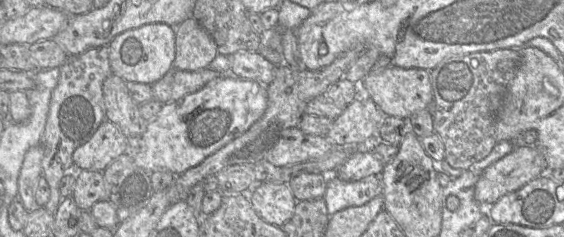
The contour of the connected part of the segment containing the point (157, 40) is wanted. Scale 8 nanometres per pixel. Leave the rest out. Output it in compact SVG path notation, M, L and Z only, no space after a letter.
M150 23L117 35L108 44L112 73L127 83L153 85L173 68L175 59L175 28L166 23Z

